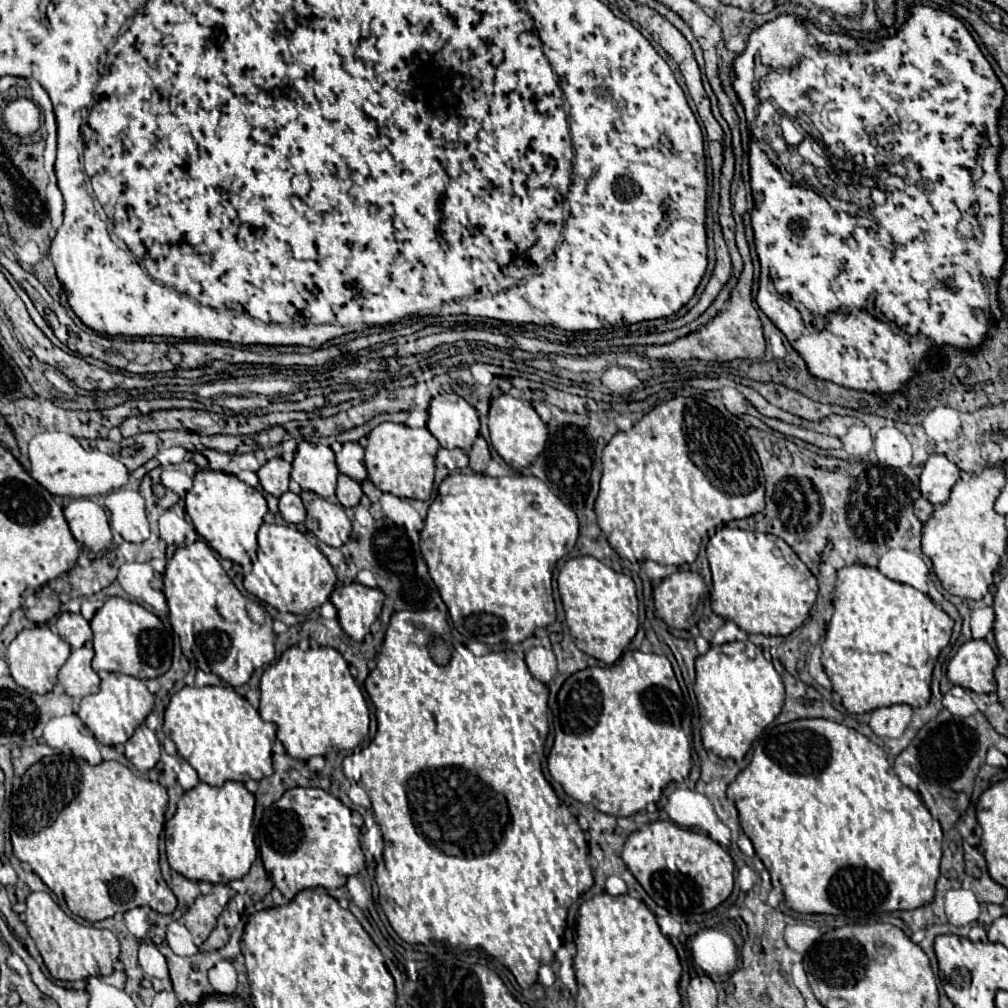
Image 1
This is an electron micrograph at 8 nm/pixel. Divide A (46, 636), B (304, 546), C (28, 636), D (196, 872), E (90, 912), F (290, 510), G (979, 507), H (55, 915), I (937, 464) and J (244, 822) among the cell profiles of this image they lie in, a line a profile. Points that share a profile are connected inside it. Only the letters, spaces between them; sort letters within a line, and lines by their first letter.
A C
B
D J
E
F
G
H
I

